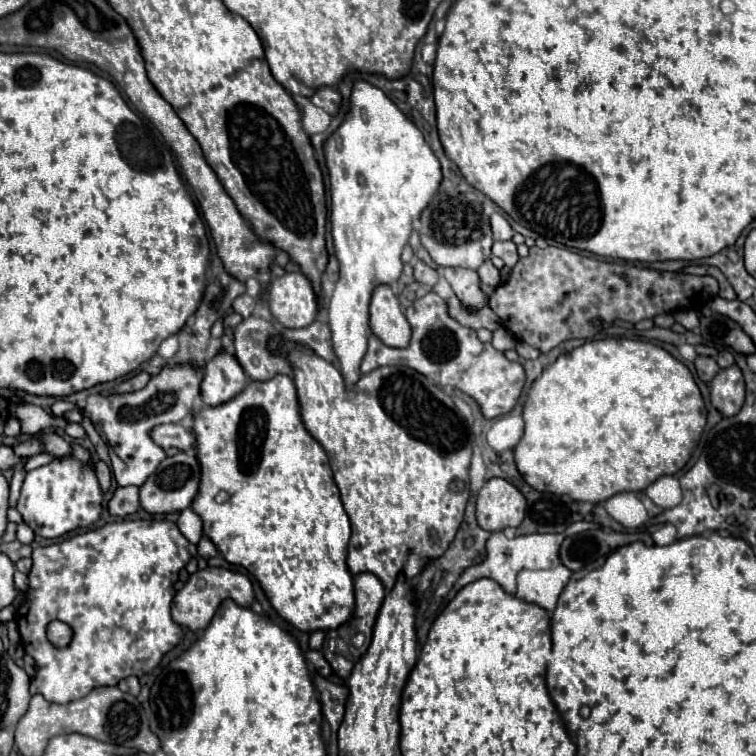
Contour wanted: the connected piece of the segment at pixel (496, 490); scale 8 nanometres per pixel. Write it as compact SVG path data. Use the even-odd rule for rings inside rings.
M490 478L476 500L476 520L488 532L518 526L524 520L526 498L504 478Z

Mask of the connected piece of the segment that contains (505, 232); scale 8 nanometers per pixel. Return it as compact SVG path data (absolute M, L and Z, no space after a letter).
M494 212L490 216L490 226L492 226L492 234L494 234L494 240L512 240L514 236L514 230L510 228L510 224L506 222L504 216L500 216L498 212Z

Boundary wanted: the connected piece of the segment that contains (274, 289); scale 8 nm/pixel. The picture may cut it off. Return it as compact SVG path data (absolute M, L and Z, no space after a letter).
M288 272L274 278L268 288L272 318L284 328L304 328L316 320L318 294L302 272Z

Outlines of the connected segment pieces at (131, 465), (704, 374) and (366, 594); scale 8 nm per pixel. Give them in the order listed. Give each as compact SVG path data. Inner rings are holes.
M164 364L162 370L154 374L142 390L108 396L98 392L86 398L82 412L92 420L94 426L100 426L100 432L108 442L112 472L118 486L142 486L166 458L166 452L152 440L150 432L158 424L176 424L188 418L194 412L196 398L200 396L200 382L202 368L192 364Z
M698 356L696 360L694 360L694 366L696 366L696 374L698 374L698 378L702 380L702 382L706 382L706 384L710 384L710 380L718 374L718 370L720 370L720 366L716 364L716 360L714 358L708 358L708 356Z
M360 572L354 576L354 594L356 594L356 608L354 608L354 614L352 618L342 624L338 630L330 630L326 632L326 638L324 638L324 646L322 646L322 652L326 656L326 660L330 662L332 670L340 676L340 678L348 678L350 676L350 670L354 666L354 662L358 662L358 658L368 650L370 646L370 638L372 638L372 628L374 628L374 622L376 622L376 616L378 616L378 610L382 606L382 600L386 596L386 588L382 586L382 582L372 574L372 572Z

